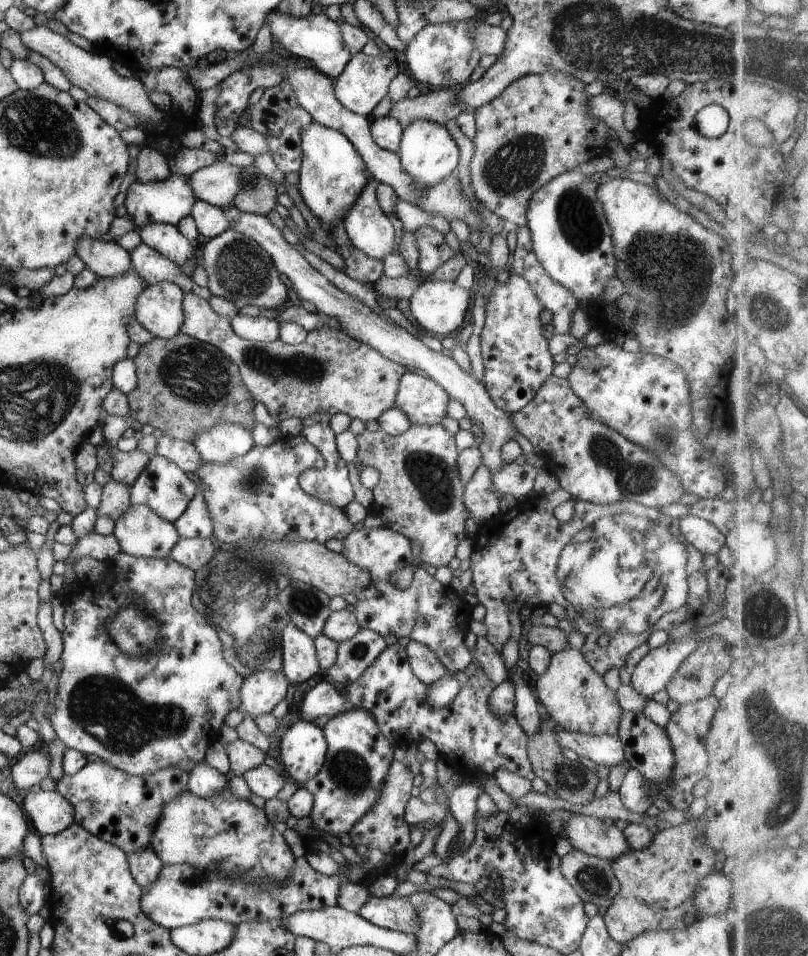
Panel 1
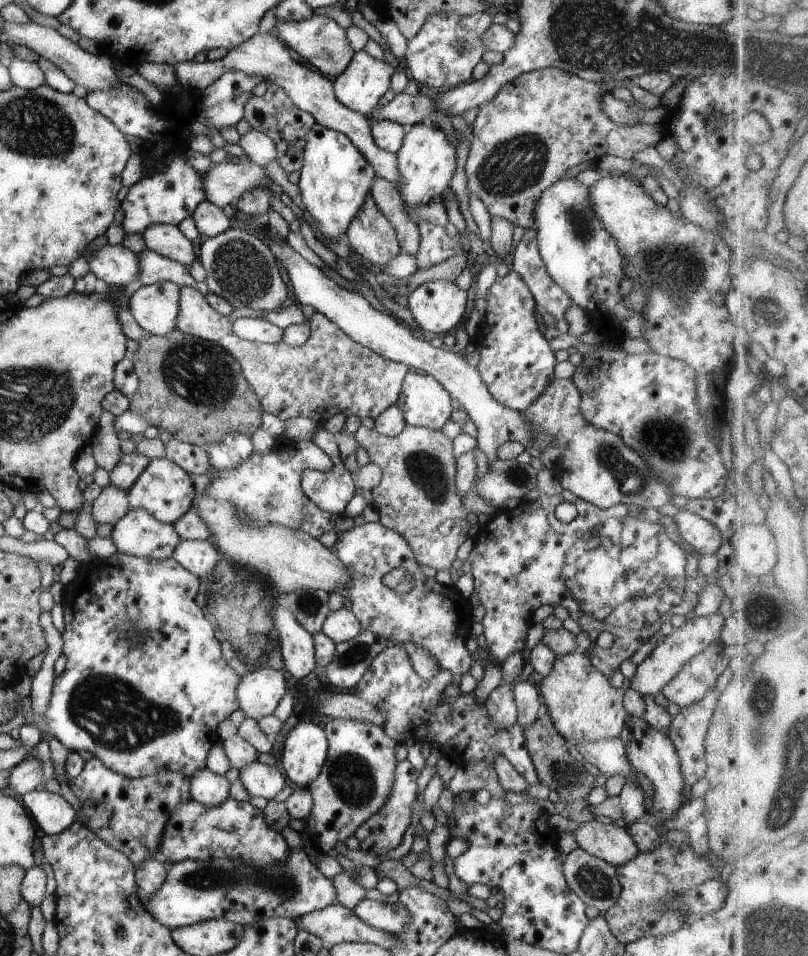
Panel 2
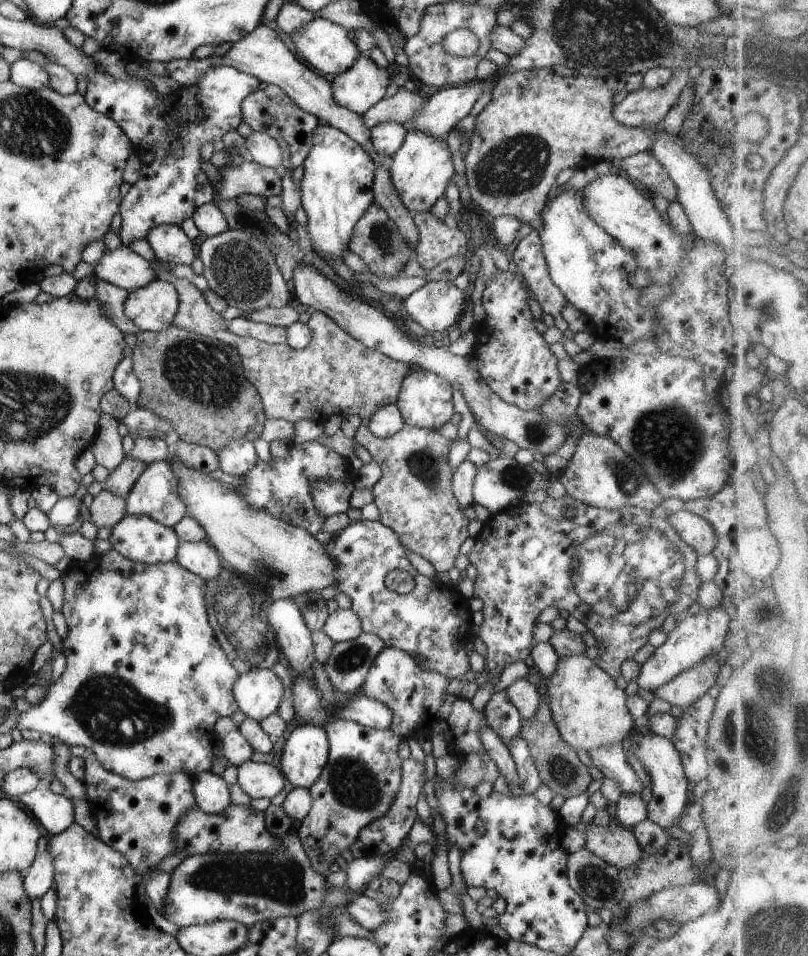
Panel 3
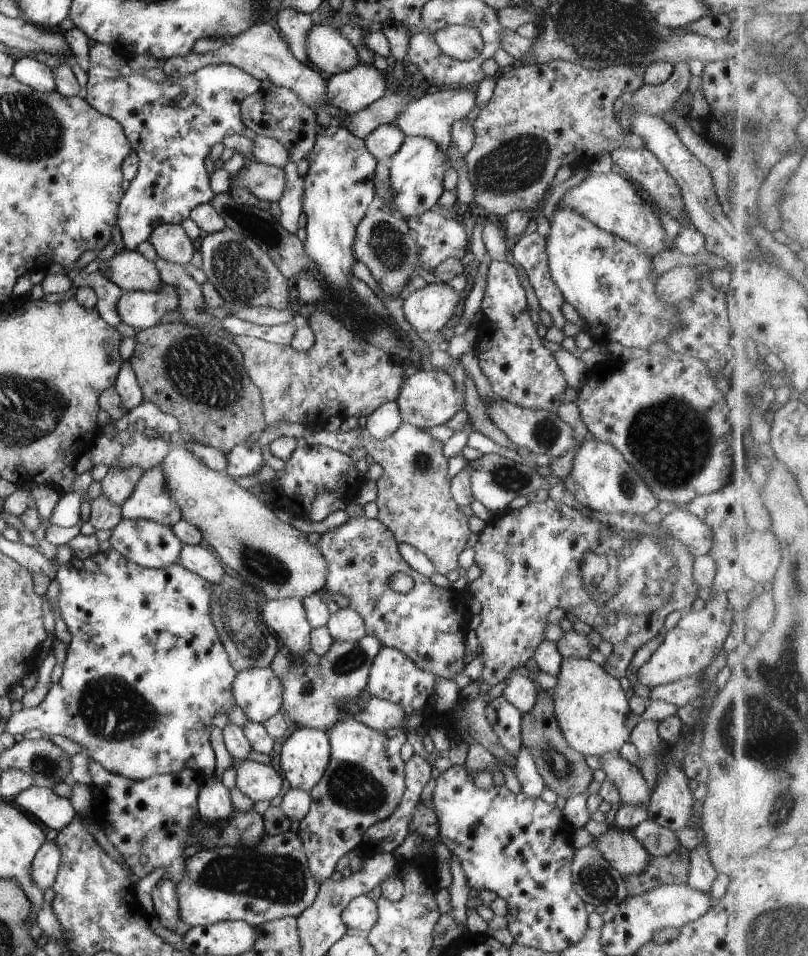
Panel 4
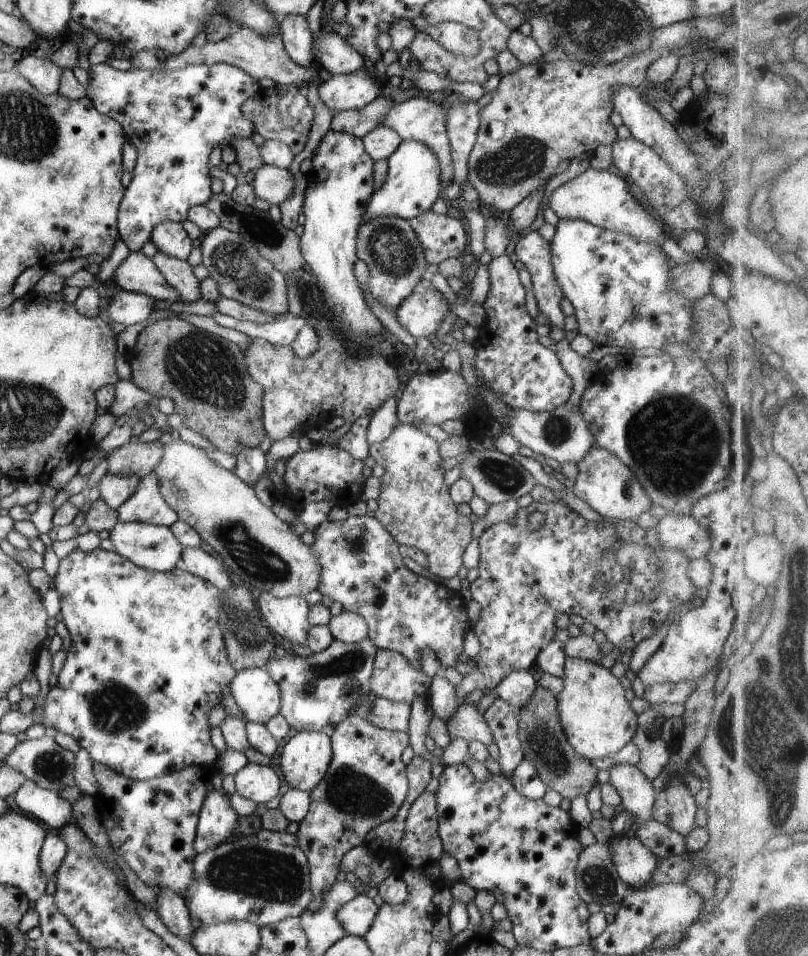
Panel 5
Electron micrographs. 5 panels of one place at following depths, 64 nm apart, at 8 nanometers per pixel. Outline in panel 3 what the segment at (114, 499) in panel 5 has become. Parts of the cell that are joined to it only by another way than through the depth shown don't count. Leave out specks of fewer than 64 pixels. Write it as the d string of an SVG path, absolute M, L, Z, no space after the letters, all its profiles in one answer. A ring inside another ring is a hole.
M125 457L113 471L109 472L103 486L112 494L125 498L146 467L145 462Z

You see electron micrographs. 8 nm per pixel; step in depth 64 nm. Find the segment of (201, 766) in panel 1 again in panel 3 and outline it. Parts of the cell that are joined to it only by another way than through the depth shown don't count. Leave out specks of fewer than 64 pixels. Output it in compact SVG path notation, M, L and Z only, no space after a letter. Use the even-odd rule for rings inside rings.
M212 771L193 776L193 793L198 807L205 813L223 813L232 803L229 784Z

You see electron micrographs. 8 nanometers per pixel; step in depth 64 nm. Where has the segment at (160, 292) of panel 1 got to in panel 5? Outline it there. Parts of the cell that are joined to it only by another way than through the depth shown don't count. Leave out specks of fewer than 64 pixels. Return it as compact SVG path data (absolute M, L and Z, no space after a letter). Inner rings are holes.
M120 289L107 303L102 313L108 313L113 322L126 326L142 324L154 312L156 299L144 293L130 292Z

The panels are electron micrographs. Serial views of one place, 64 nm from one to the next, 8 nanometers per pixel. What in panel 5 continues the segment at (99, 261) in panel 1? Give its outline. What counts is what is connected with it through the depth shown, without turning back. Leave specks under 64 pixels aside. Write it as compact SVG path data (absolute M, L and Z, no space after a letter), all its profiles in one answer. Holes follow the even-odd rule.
M140 251L130 253L114 270L111 279L125 291L144 293L156 300L182 301L179 293L165 281L154 261Z

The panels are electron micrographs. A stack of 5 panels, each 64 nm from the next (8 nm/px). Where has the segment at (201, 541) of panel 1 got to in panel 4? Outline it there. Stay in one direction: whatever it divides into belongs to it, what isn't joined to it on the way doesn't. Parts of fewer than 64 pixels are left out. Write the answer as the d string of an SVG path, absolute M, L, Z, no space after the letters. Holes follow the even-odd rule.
M204 542L183 545L177 563L212 584L220 582L226 572L216 552Z

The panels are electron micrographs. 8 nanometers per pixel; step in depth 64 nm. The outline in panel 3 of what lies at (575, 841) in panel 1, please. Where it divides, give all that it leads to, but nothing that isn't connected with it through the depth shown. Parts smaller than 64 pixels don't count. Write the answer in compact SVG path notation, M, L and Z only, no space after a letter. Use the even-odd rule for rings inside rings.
M592 822L585 835L584 846L619 871L636 866L643 858L642 847L631 829L615 822L604 826Z

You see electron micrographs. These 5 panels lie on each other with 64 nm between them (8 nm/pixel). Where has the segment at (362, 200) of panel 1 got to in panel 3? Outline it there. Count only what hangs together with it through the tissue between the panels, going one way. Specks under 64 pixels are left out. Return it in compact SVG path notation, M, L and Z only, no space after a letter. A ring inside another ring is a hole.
M372 201L356 223L347 248L364 260L370 272L382 277L398 278L403 276L402 268L408 259L414 256L414 247L410 247L400 236L395 222L384 212L384 209Z

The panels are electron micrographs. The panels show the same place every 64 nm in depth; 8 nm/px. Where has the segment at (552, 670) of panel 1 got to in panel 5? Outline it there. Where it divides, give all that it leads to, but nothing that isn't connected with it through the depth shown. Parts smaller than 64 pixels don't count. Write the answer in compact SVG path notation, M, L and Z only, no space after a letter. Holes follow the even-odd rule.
M566 657L563 671L564 688L557 696L557 713L570 746L590 762L618 752L639 727L620 679L601 664L574 657Z

